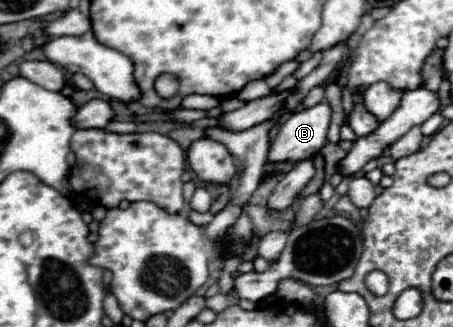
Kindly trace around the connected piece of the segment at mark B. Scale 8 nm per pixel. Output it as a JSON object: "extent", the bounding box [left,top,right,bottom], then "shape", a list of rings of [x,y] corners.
{"extent":[269,103,331,163],"shape":[[[319,103],[311,109],[289,115],[279,127],[275,141],[271,143],[269,163],[299,163],[313,157],[327,143],[327,129],[331,121],[329,103]]]}

